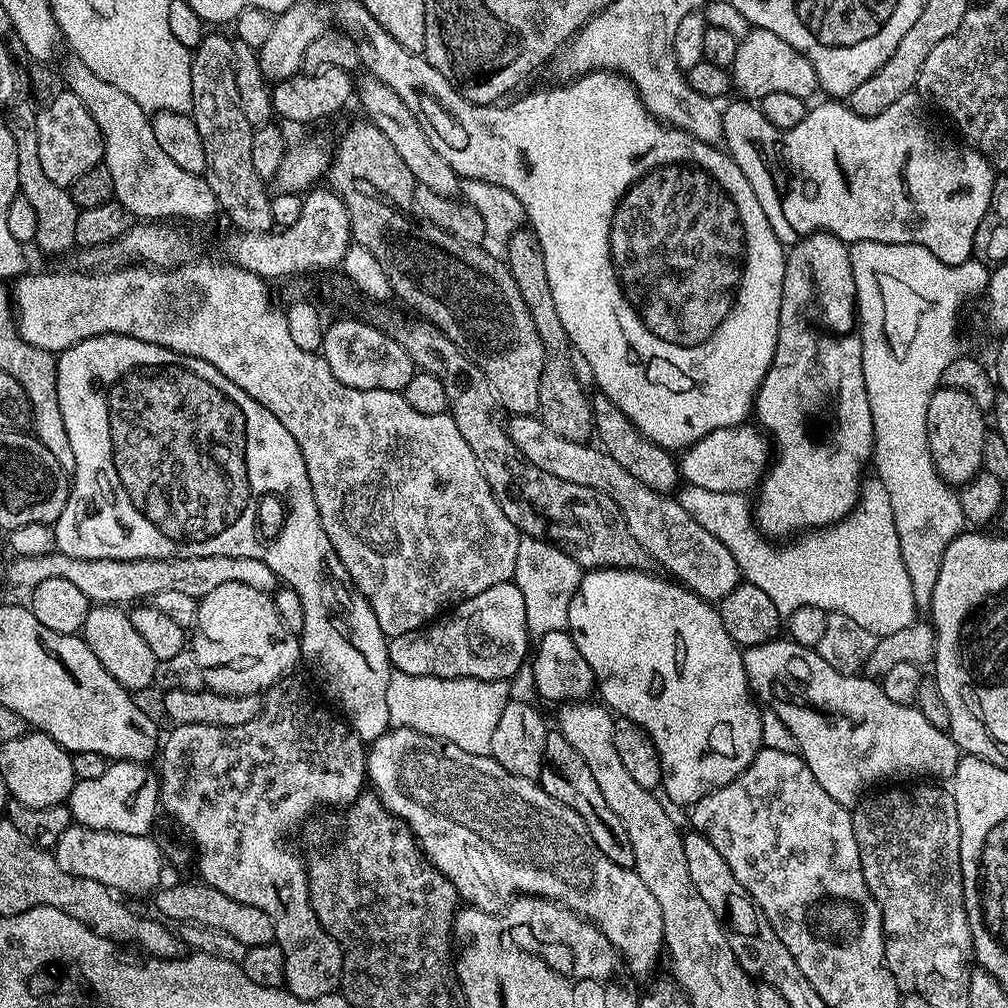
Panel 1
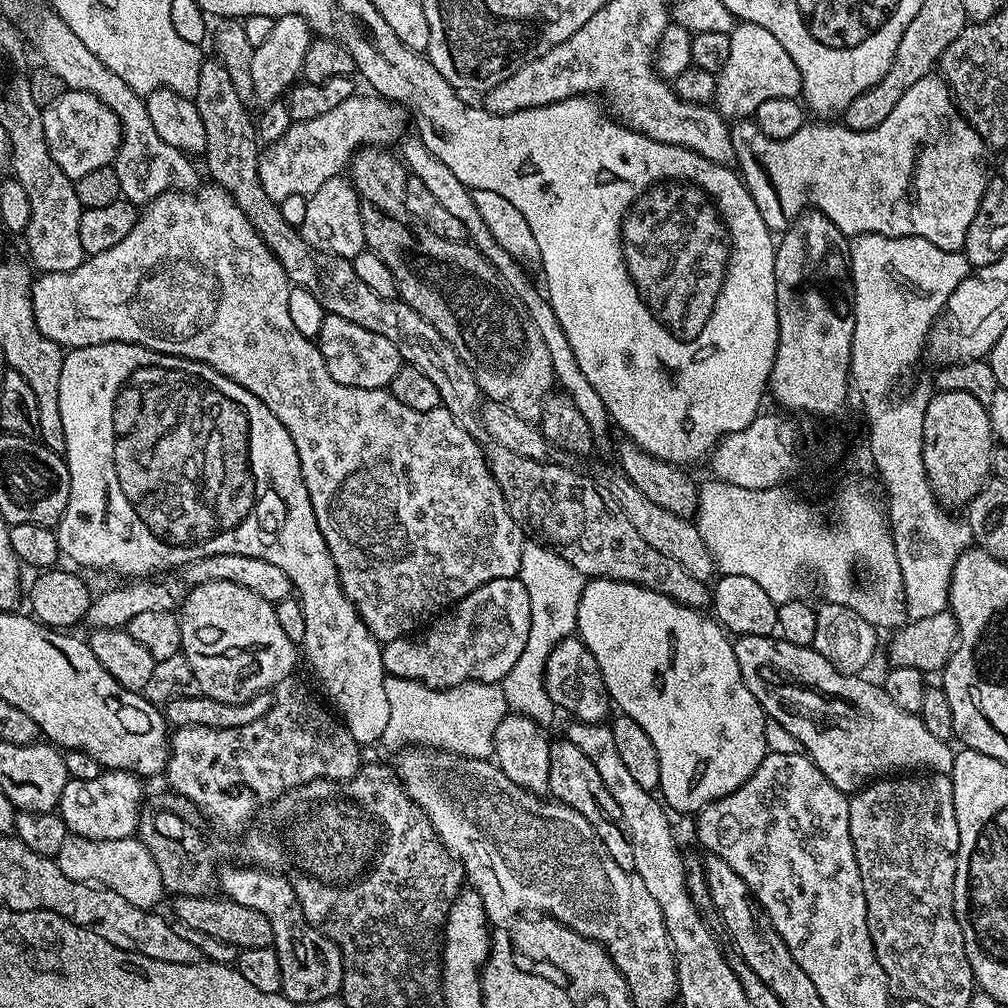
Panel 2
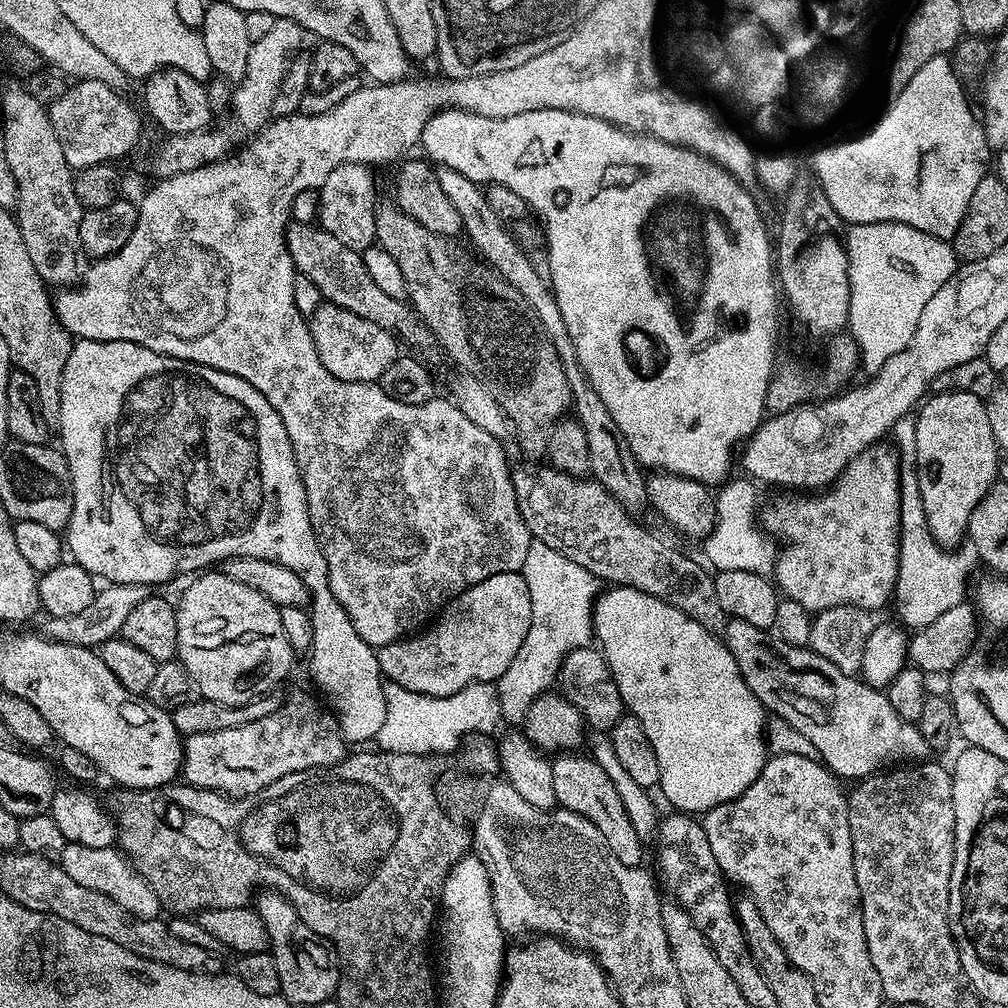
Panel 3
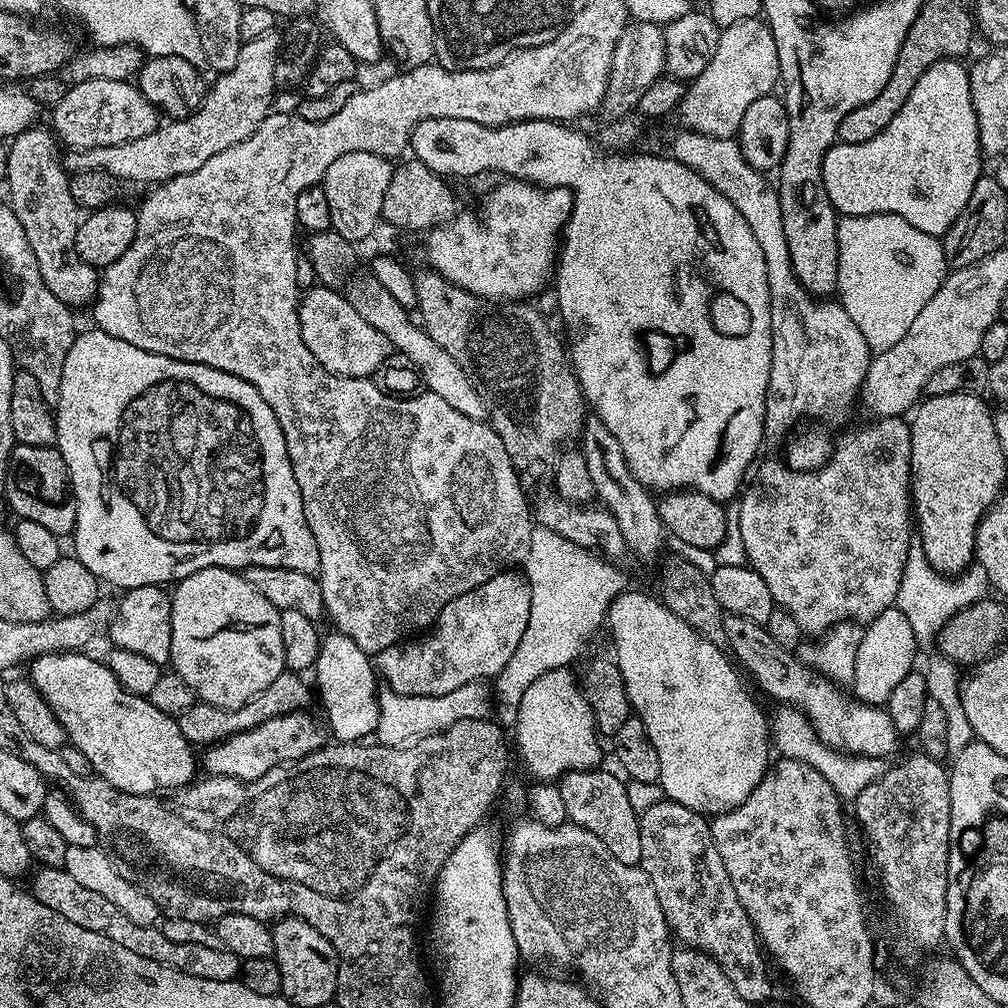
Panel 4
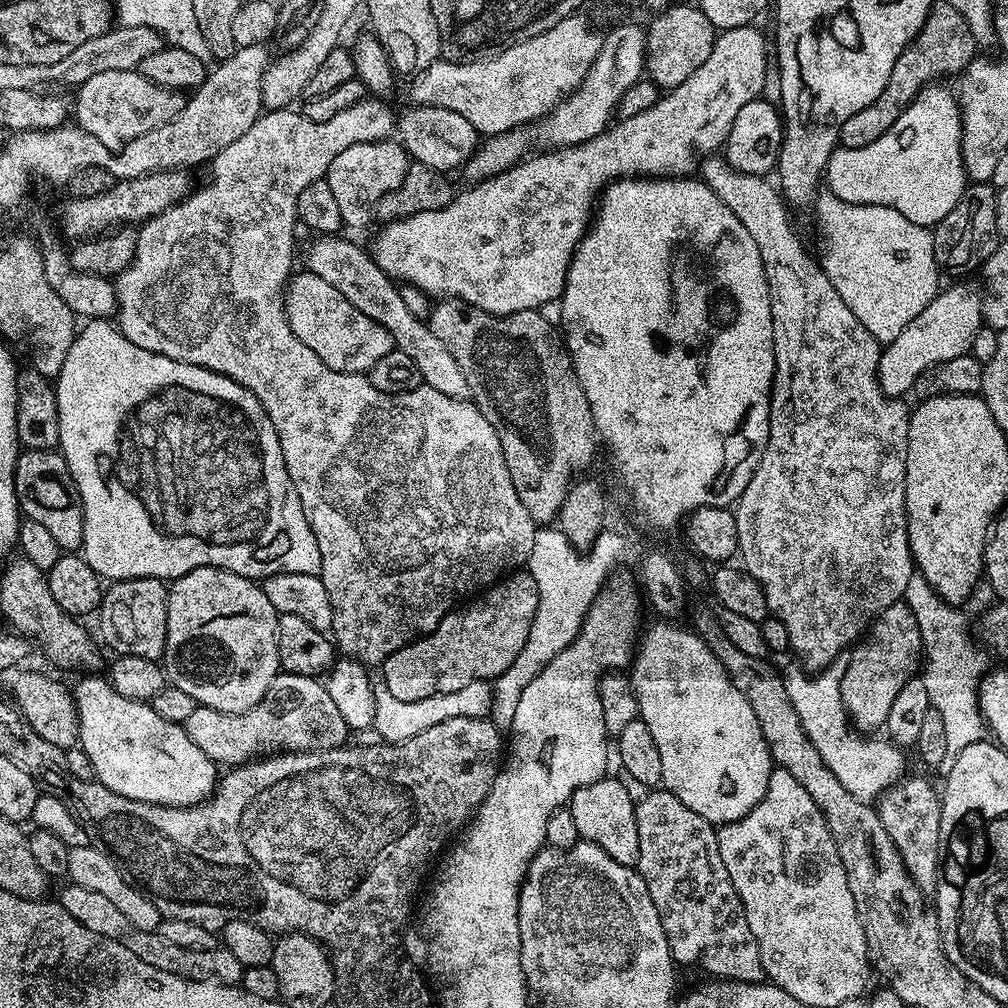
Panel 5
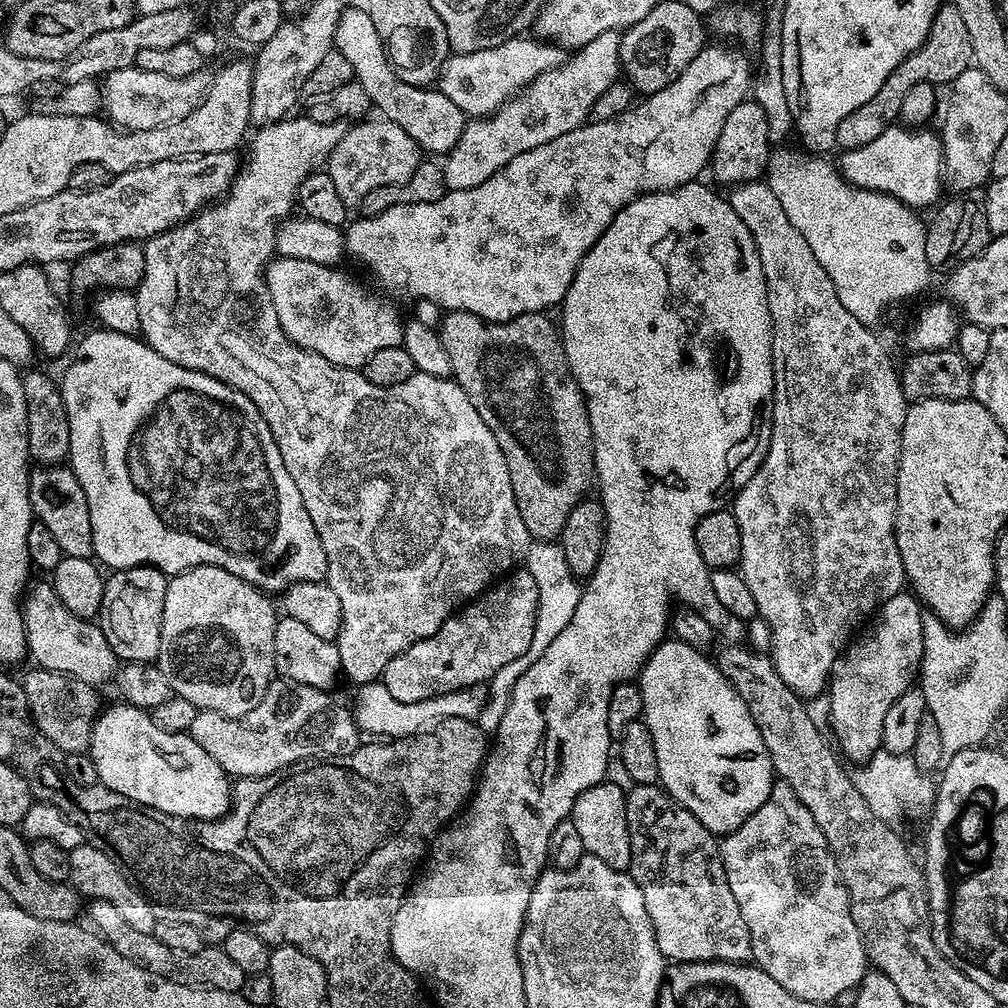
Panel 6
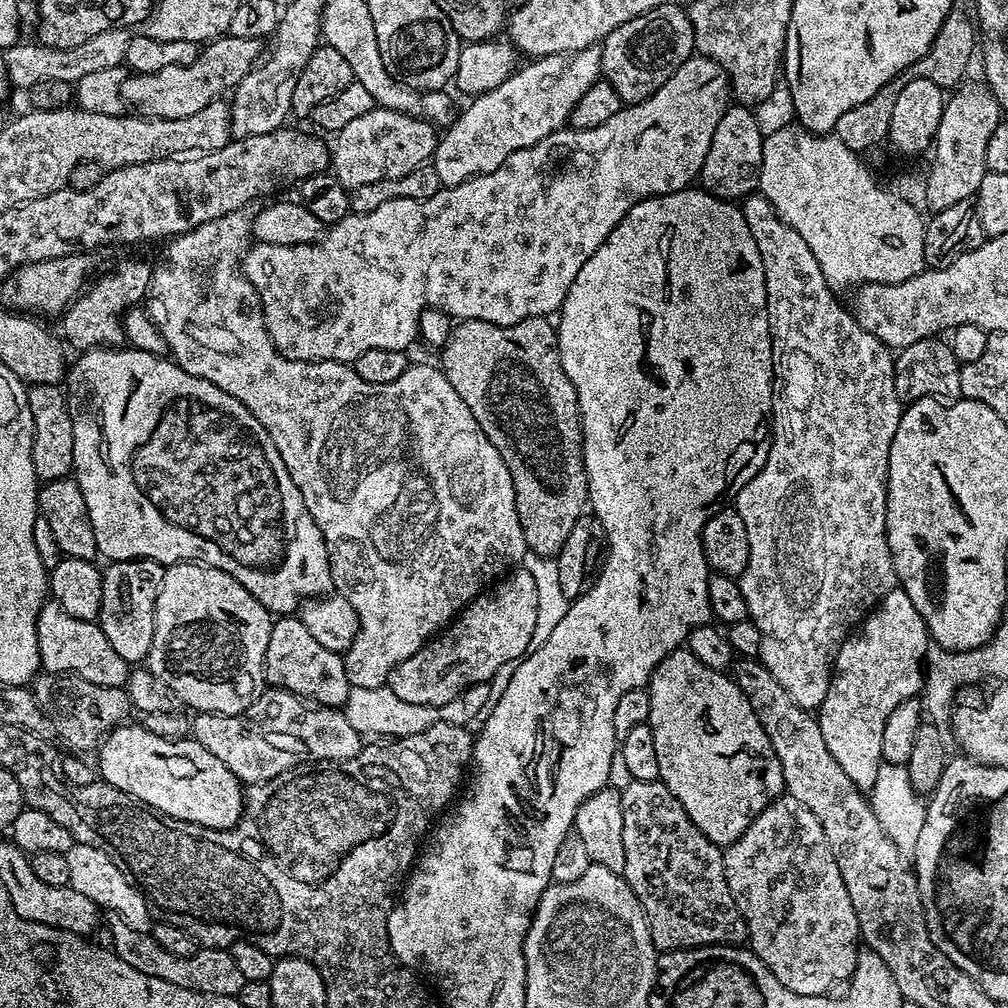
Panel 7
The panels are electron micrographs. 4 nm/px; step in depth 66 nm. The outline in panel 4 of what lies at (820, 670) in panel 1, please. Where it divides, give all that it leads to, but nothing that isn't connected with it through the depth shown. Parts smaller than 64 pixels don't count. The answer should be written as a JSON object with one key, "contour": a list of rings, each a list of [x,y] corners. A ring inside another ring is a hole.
{"contour":[[[728,616],[727,647],[732,648],[731,655],[741,665],[752,671],[756,684],[768,696],[781,700],[781,705],[791,706],[806,717],[809,724],[822,738],[822,742],[836,751],[850,756],[870,756],[888,758],[896,748],[898,733],[894,722],[890,722],[883,707],[864,704],[861,700],[843,696],[841,689],[831,680],[817,674],[804,664],[793,653],[786,651],[774,638],[770,638],[767,627],[750,622],[750,618]]]}

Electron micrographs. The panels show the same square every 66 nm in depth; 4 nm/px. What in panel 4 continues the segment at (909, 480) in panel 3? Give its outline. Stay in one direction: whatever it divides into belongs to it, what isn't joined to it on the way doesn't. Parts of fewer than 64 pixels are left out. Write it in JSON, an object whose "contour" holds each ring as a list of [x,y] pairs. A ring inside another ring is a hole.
{"contour":[[[913,542],[906,554],[906,566],[902,572],[902,582],[898,586],[898,594],[894,607],[906,614],[910,621],[910,630],[914,630],[917,641],[935,641],[940,631],[966,606],[977,604],[989,595],[990,585],[986,570],[979,566],[969,567],[955,578],[945,576],[943,572],[934,570],[926,558],[919,542]]]}

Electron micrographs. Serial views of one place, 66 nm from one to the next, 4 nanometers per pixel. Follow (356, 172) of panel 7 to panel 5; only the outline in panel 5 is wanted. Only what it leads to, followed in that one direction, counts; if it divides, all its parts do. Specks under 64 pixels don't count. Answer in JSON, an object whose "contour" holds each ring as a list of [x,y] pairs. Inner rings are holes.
{"contour":[[[392,138],[355,144],[334,158],[326,179],[334,199],[338,201],[338,214],[342,214],[345,229],[364,228],[373,223],[378,198],[400,185],[402,178],[406,178],[409,163],[408,151]]]}

